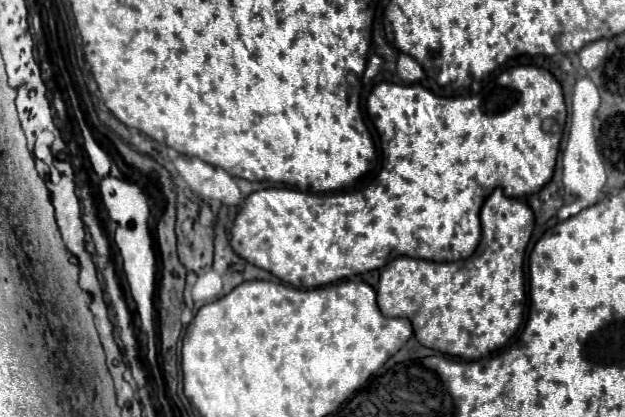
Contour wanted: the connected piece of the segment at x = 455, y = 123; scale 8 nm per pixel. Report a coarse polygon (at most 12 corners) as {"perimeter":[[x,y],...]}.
{"perimeter":[[537,66],[381,82],[359,192],[251,192],[231,248],[295,288],[469,258],[565,126]]}

